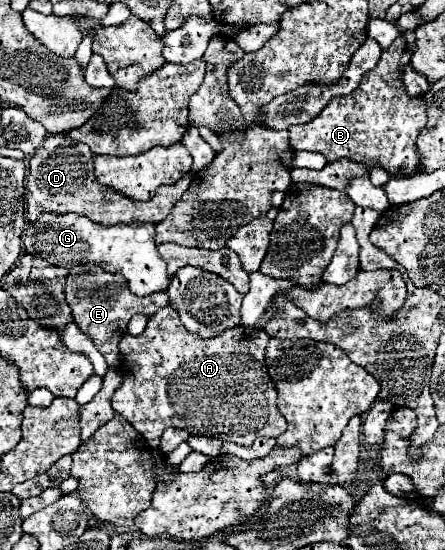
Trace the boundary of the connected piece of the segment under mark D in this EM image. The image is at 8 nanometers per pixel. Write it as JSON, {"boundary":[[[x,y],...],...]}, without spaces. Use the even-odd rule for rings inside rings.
{"boundary":[[[53,134],[43,140],[37,148],[35,156],[27,166],[27,220],[35,222],[41,212],[75,212],[87,216],[99,224],[141,224],[141,222],[161,222],[173,208],[173,204],[181,198],[181,194],[191,184],[189,174],[183,176],[177,184],[163,186],[155,192],[155,196],[147,202],[131,200],[113,188],[107,188],[97,182],[93,168],[93,154],[87,144],[71,140],[69,134]]]}

